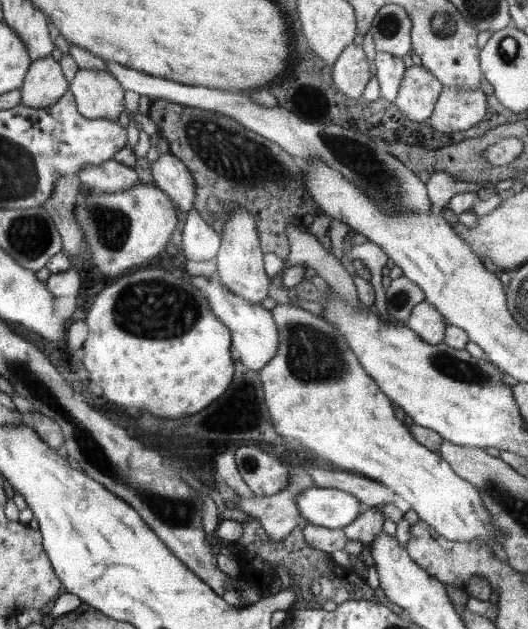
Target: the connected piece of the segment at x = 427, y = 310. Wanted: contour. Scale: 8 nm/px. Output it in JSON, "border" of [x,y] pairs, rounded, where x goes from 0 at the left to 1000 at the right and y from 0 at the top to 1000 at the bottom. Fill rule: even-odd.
{"border":[[[792,482],[778,494],[775,509],[765,515],[778,528],[788,529],[805,545],[830,548],[839,544],[847,514],[816,482]]]}

